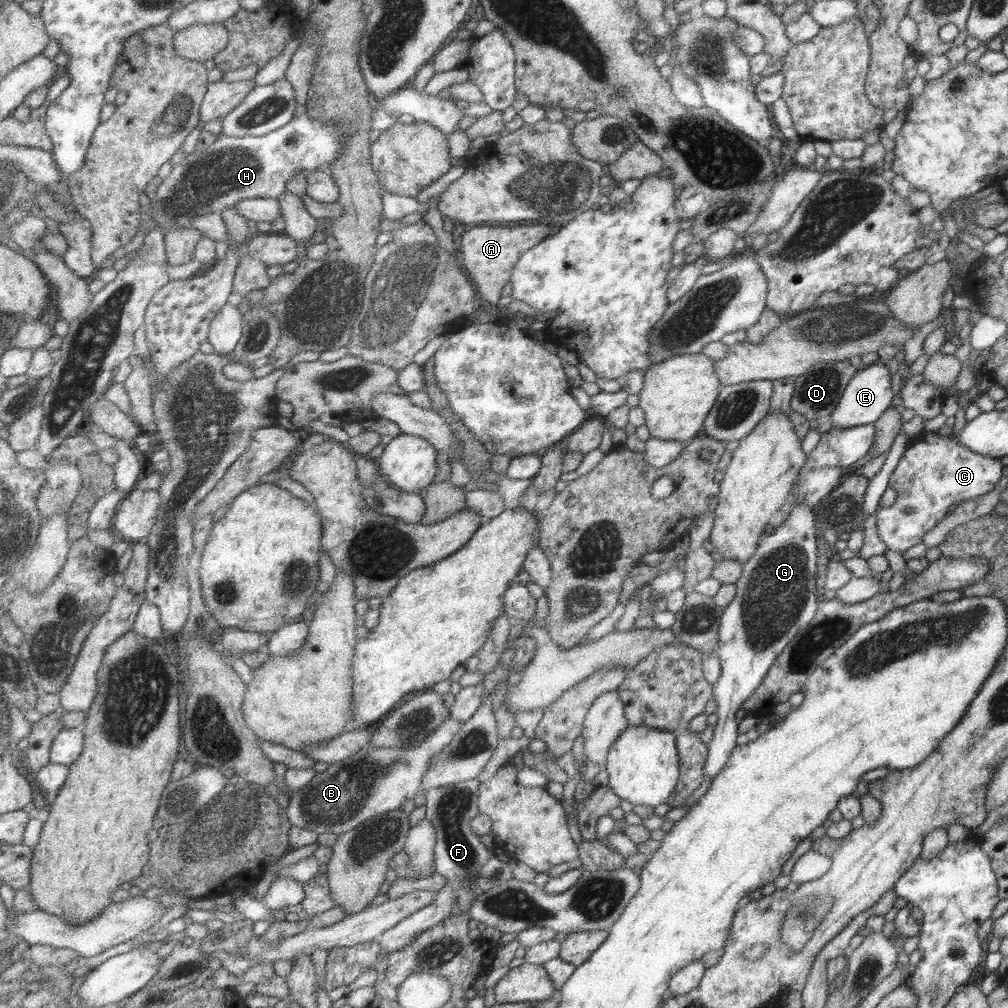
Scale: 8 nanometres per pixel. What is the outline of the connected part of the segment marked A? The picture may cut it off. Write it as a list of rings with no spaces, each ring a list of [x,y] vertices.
[[[531,222],[531,226],[527,224],[493,224],[493,226],[477,226],[473,230],[469,230],[465,234],[465,238],[461,240],[459,238],[460,251],[462,252],[463,268],[469,274],[469,278],[473,284],[477,287],[480,301],[486,302],[491,306],[497,306],[502,300],[501,292],[503,288],[512,282],[513,272],[515,270],[515,264],[518,264],[519,258],[522,258],[523,254],[531,250],[537,244],[541,244],[545,238],[550,236],[549,224],[539,224],[538,222]]]

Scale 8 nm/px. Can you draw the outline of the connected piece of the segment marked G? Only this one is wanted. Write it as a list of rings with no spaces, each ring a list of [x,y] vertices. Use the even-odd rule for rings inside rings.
[[[788,500],[785,507],[788,511],[787,518],[773,532],[759,538],[755,552],[742,563],[741,576],[736,580],[736,593],[729,604],[723,609],[718,621],[718,648],[713,652],[720,663],[720,674],[712,685],[712,700],[715,703],[717,723],[713,727],[713,736],[709,741],[706,760],[703,766],[703,775],[712,779],[727,763],[731,751],[736,747],[737,722],[735,712],[741,708],[753,692],[763,681],[765,674],[783,648],[793,639],[793,636],[803,625],[813,619],[818,601],[815,596],[815,554],[817,552],[817,536],[815,536],[815,517],[812,509],[803,502]]]

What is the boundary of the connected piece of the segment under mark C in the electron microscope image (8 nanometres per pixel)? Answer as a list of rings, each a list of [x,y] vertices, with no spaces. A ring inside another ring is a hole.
[[[919,432],[913,436],[909,446],[905,448],[897,466],[893,468],[889,476],[888,484],[896,492],[896,499],[889,507],[877,507],[874,512],[876,518],[876,530],[879,538],[885,544],[887,550],[891,552],[903,553],[907,548],[921,542],[921,538],[927,530],[931,530],[945,514],[948,514],[947,508],[950,504],[963,504],[976,496],[993,490],[994,484],[1001,478],[1001,469],[1003,465],[997,457],[983,456],[971,452],[963,444],[949,436],[938,436],[935,433]],[[905,508],[911,508],[909,513],[905,513]]]

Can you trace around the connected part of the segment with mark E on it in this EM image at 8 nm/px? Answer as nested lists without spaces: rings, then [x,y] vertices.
[[[880,359],[861,370],[856,370],[848,380],[835,408],[831,411],[832,426],[835,429],[843,429],[874,423],[891,405],[893,393],[891,392],[890,378],[891,374]]]

